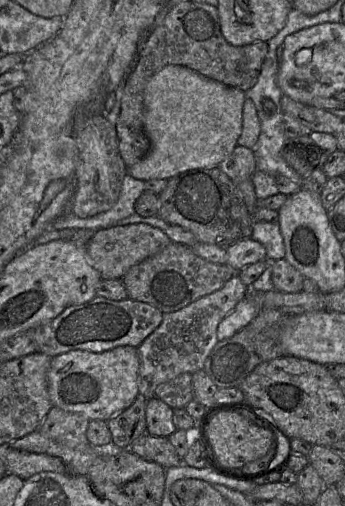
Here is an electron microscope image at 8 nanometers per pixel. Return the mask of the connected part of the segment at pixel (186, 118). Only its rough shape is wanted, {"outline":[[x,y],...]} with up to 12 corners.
{"outline":[[166,65],[143,92],[150,149],[128,167],[168,180],[219,166],[245,91]]}

